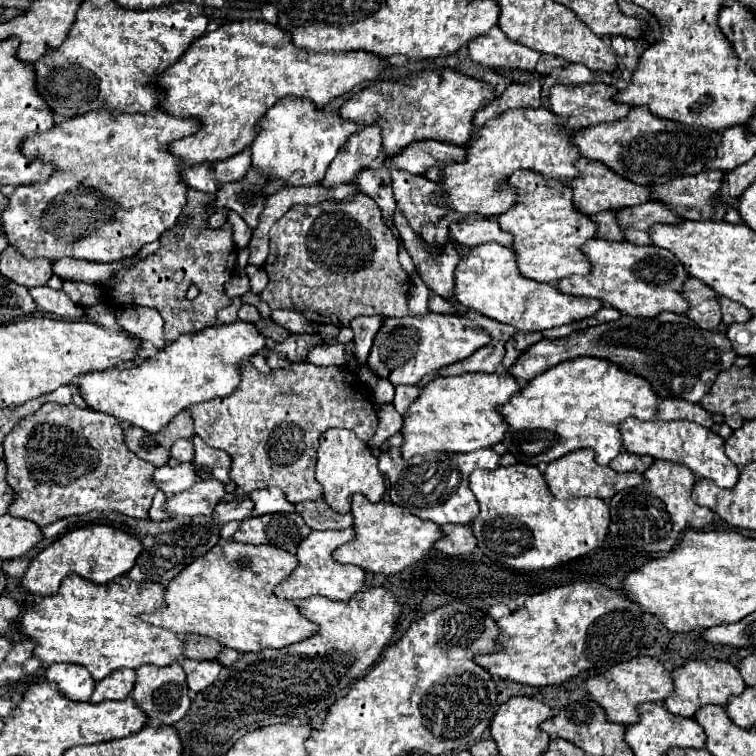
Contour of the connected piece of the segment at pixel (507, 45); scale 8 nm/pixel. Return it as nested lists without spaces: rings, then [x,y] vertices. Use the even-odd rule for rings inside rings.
[[[496,26],[488,34],[476,36],[468,44],[470,58],[486,68],[516,68],[516,70],[534,70],[540,54],[532,48],[516,44],[504,36]]]

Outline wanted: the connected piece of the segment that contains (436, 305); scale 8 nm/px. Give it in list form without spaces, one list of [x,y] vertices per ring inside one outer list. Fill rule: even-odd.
[[[434,292],[430,294],[430,302],[428,302],[428,306],[430,306],[430,311],[434,313],[456,314],[456,312],[452,310],[450,303],[442,297],[436,296]]]

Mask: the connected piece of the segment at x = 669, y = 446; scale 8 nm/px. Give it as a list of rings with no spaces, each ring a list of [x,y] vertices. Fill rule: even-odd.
[[[626,418],[618,424],[618,430],[620,430],[626,452],[640,454],[640,456],[648,454],[652,458],[662,458],[662,460],[672,460],[672,462],[684,464],[696,476],[714,480],[720,488],[732,488],[740,476],[740,470],[724,454],[724,440],[718,434],[714,434],[710,428],[704,428],[696,422],[690,422],[690,420],[640,422],[636,418]]]

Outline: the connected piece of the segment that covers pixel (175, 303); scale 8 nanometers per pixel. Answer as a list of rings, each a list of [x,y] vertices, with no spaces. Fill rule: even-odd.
[[[188,188],[188,204],[182,210],[178,222],[160,236],[160,248],[122,268],[106,284],[108,304],[112,306],[148,306],[156,308],[164,318],[164,340],[174,342],[182,334],[204,330],[216,324],[216,312],[230,306],[230,298],[224,292],[224,284],[236,268],[236,248],[232,242],[232,228],[208,228],[208,206],[216,200],[214,194],[198,192]],[[196,284],[200,296],[196,300],[186,300],[186,288]]]

